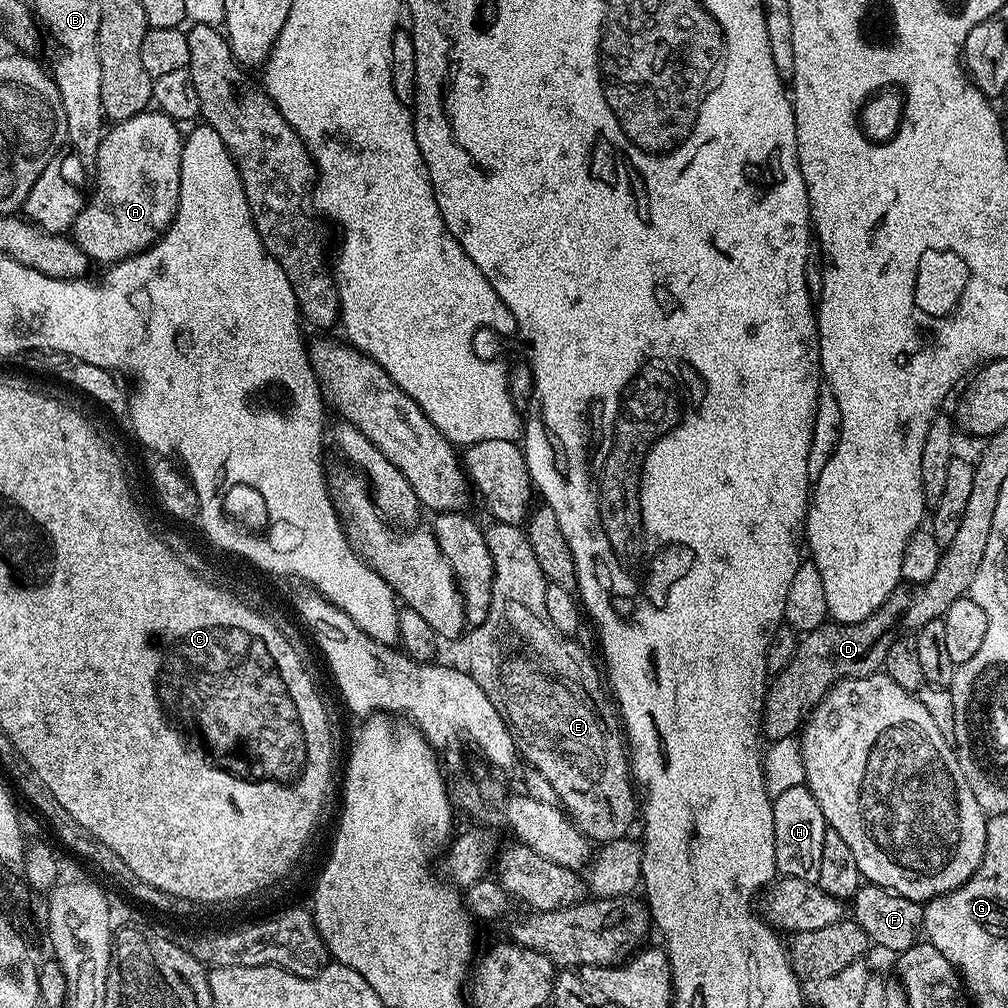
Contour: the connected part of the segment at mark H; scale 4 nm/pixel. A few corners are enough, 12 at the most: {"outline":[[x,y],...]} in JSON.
{"outline":[[804,784],[778,794],[776,866],[817,883],[826,825]]}

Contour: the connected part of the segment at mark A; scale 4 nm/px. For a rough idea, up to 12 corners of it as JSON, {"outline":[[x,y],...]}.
{"outline":[[145,110],[113,123],[70,229],[111,266],[172,223],[184,141]]}

